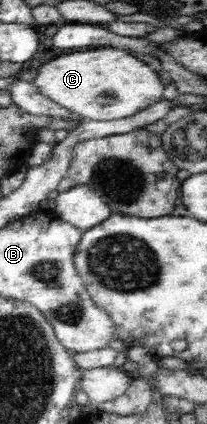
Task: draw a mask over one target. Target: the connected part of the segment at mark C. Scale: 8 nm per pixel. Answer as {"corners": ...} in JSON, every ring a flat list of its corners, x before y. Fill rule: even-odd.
{"corners":[[99,47,66,54,40,65,34,85,67,111,81,119,96,121,128,118,159,102,165,87,157,73,144,61,123,49]]}

